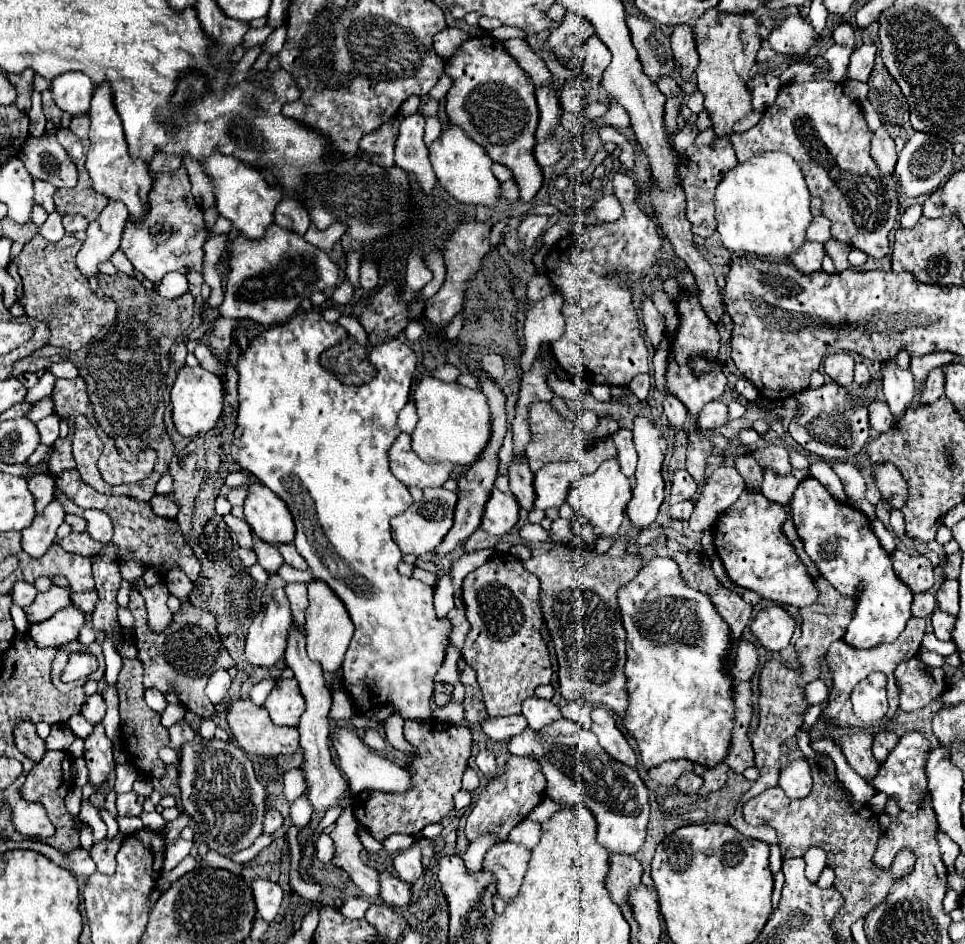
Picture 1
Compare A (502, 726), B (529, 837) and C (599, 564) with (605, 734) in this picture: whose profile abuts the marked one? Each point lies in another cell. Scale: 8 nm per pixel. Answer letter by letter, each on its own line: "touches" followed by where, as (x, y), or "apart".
A: apart
B: apart
C: touches (603, 707)

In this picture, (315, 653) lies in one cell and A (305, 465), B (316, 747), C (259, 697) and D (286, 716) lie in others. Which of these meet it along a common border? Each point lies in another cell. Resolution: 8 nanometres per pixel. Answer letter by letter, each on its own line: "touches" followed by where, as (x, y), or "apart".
A: touches (346, 610)
B: touches (307, 652)
C: apart
D: apart

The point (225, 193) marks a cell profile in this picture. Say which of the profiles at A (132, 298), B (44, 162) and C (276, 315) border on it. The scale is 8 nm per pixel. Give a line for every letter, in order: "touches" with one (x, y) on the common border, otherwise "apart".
A: apart
B: apart
C: touches (251, 238)

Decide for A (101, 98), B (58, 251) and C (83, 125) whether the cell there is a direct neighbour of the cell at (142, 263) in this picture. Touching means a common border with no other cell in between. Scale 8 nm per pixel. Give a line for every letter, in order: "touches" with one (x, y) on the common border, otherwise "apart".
A: touches (146, 201)
B: apart
C: apart

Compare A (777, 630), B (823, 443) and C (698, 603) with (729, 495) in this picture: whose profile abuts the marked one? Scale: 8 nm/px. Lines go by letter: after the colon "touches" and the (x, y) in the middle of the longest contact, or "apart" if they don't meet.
A: apart
B: apart
C: apart

